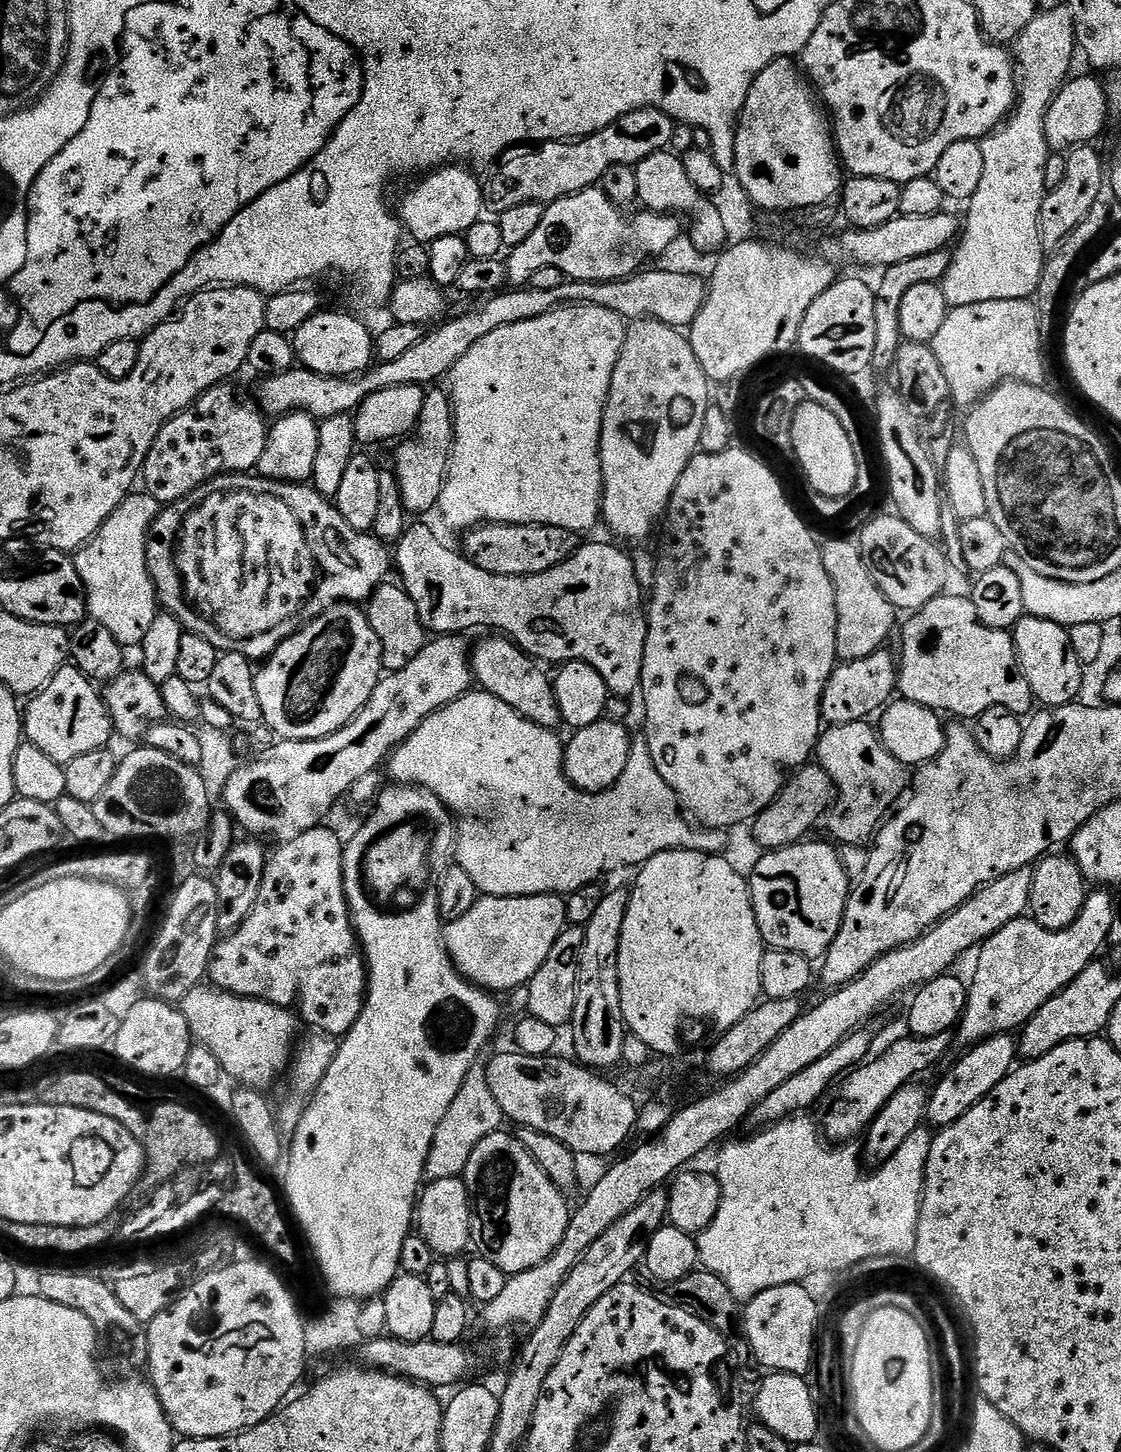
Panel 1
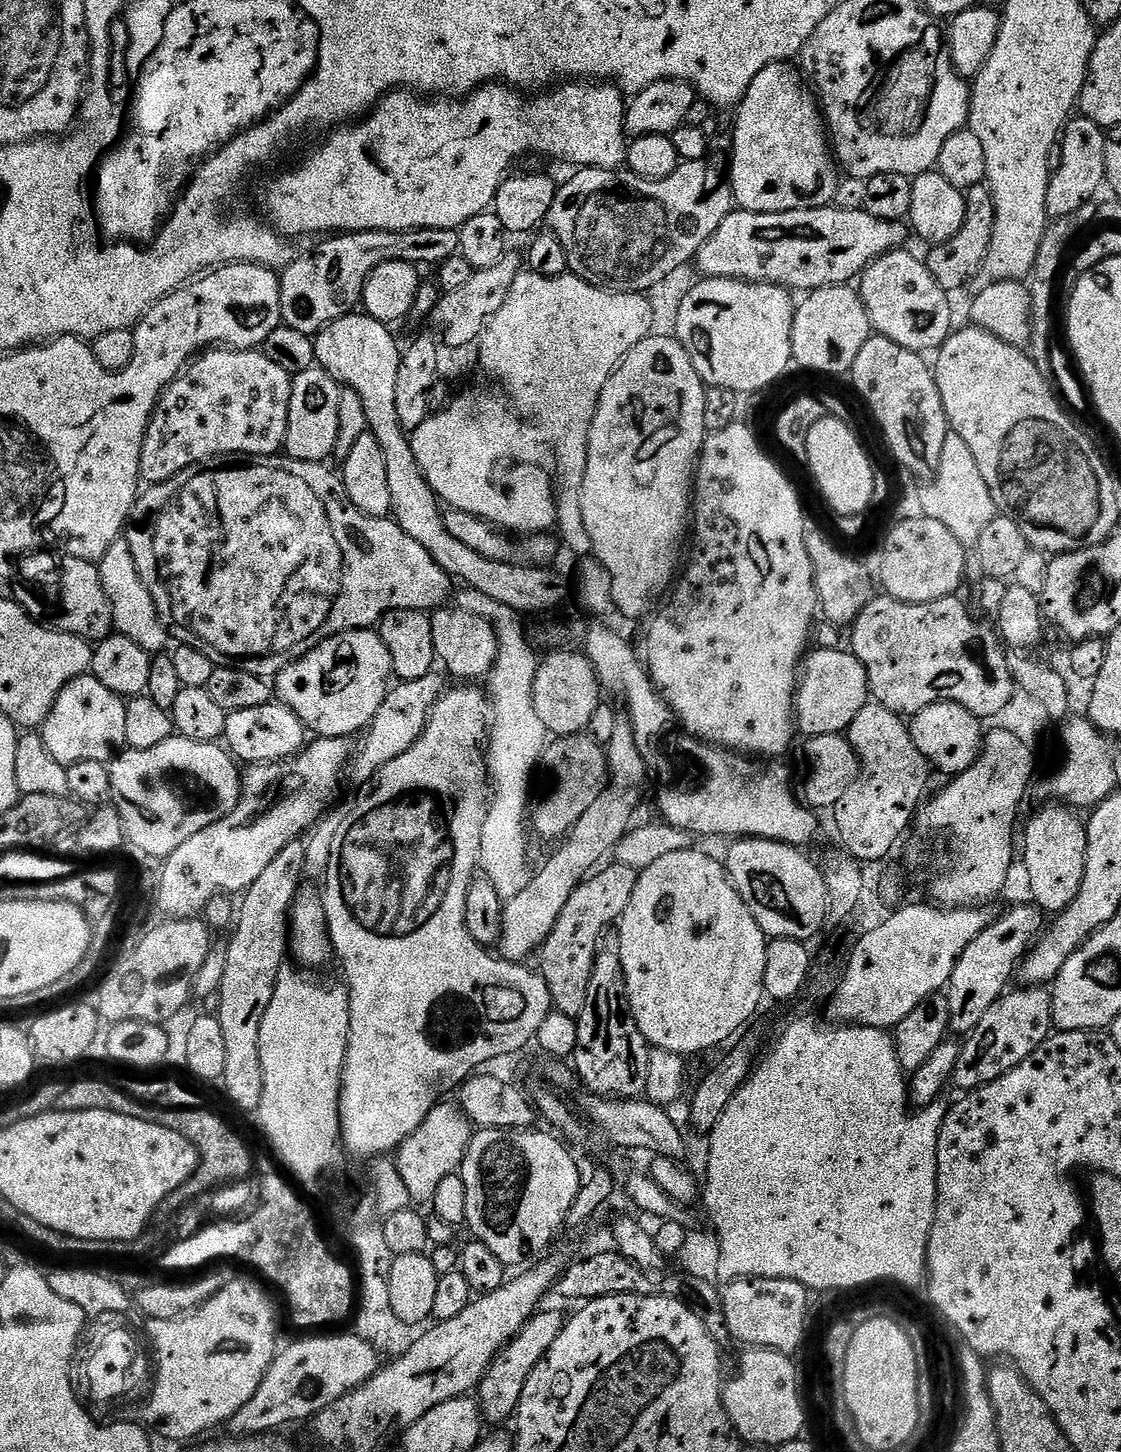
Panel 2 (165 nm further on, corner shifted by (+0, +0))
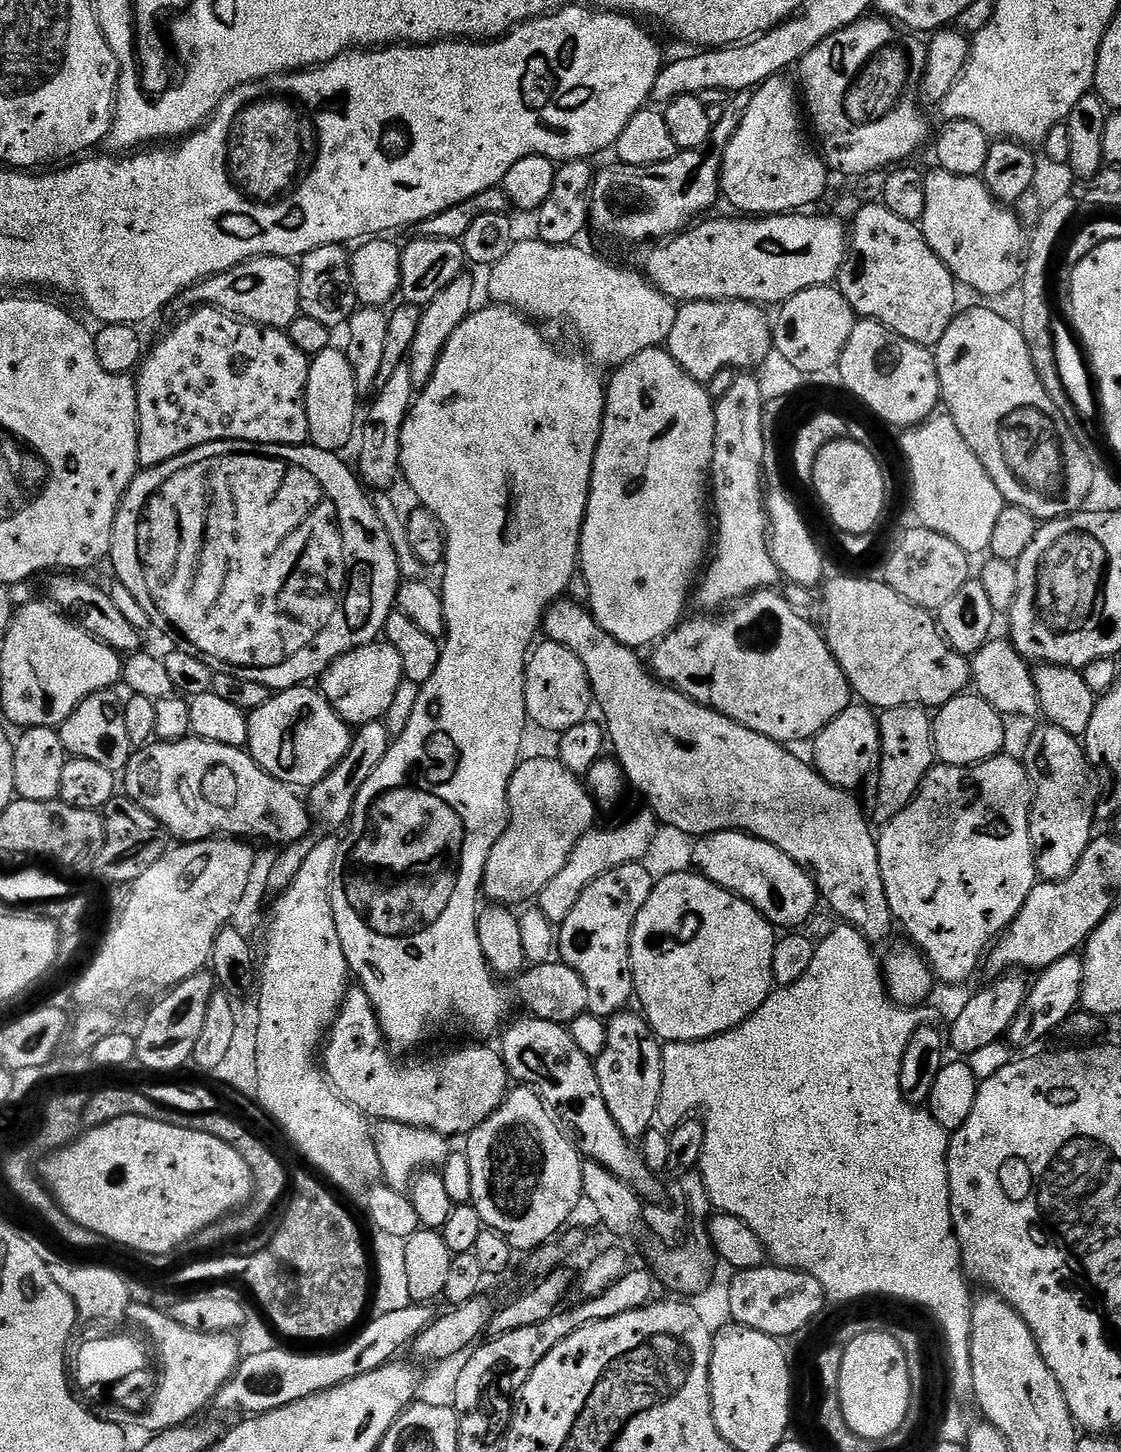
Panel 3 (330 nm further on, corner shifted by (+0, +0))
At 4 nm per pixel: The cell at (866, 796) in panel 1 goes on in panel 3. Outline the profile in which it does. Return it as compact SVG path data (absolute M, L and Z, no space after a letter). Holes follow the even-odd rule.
M898 706L897 708L885 708L879 713L878 716L880 722L880 766L878 769L878 781L880 785L876 788L876 816L880 819L880 822L887 822L892 819L893 816L898 815L902 809L910 803L916 796L917 790L920 789L921 782L926 778L928 771L937 763L938 757L935 748L932 746L932 722L933 717L929 715L925 709L919 706Z

